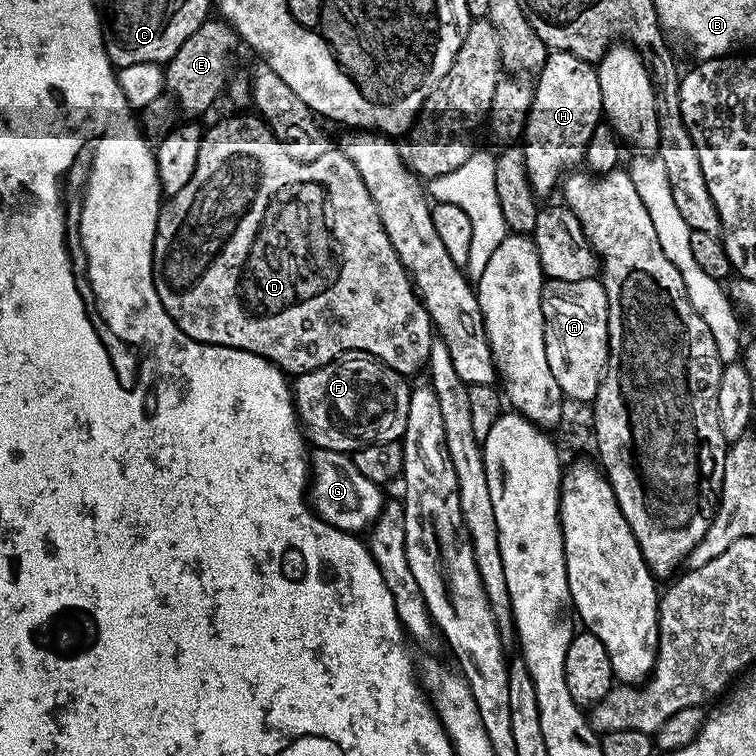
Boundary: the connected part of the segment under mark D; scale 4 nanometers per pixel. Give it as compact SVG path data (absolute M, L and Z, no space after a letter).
M236 115L240 116L220 120L212 129L204 132L198 146L198 162L194 166L194 174L190 174L190 182L186 182L178 194L167 197L160 205L152 273L158 298L166 314L170 314L170 318L174 318L176 325L190 338L203 344L221 344L227 348L258 354L285 374L299 374L321 368L336 360L343 352L370 354L406 378L419 368L421 371L430 358L430 346L434 339L432 319L428 317L428 311L412 287L412 280L382 226L378 206L374 206L374 198L370 198L370 190L366 190L366 182L362 182L354 162L350 162L348 155L336 146L329 147L328 152L322 154L322 158L314 158L314 162L298 162L286 154L282 142L278 142L278 138L259 115Z

